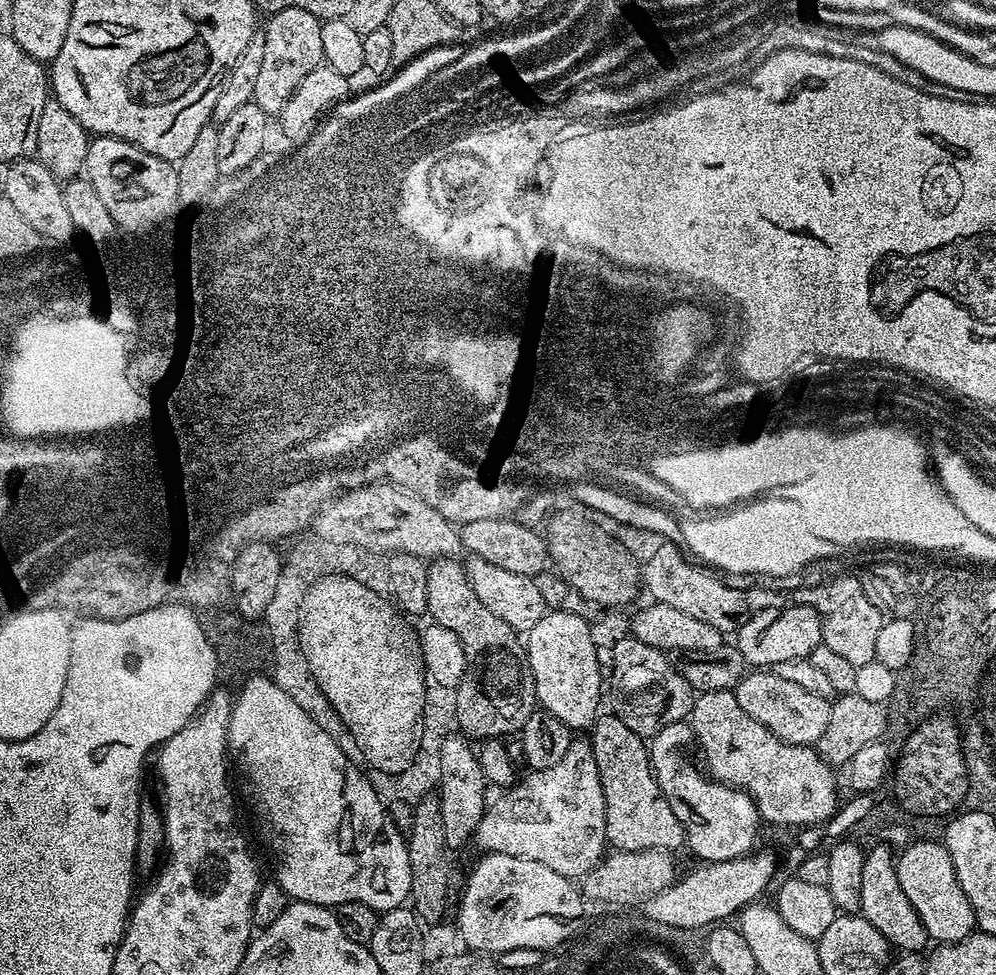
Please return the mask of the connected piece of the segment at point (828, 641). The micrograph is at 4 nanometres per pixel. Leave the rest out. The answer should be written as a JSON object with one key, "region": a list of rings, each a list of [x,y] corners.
{"region":[[[836,576],[825,584],[812,584],[809,588],[800,588],[794,592],[797,604],[810,606],[820,615],[822,642],[835,650],[841,658],[846,658],[850,666],[856,669],[876,659],[874,649],[878,647],[878,630],[882,630],[886,619],[883,612],[866,598],[862,582],[855,576]]]}

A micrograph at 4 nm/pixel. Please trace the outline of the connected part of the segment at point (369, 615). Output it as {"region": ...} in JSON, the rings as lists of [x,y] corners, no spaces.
{"region":[[[331,575],[318,577],[311,581],[301,598],[300,604],[295,609],[300,616],[301,633],[304,636],[304,649],[308,652],[308,660],[312,660],[312,672],[320,676],[320,683],[324,683],[323,693],[329,699],[330,706],[337,712],[337,716],[346,722],[350,734],[356,743],[357,753],[368,759],[368,764],[376,772],[385,772],[388,776],[399,777],[420,754],[422,721],[425,716],[424,705],[420,703],[420,697],[426,692],[426,673],[424,671],[424,655],[420,653],[420,642],[417,633],[412,633],[412,628],[407,624],[405,617],[391,599],[383,600],[372,588],[367,588],[363,579],[356,579],[348,575]]]}

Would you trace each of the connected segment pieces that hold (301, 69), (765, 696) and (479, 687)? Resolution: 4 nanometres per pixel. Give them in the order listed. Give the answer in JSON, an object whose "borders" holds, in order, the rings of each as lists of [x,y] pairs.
{"borders":[[[[287,8],[271,13],[267,17],[268,25],[262,28],[266,38],[266,54],[262,58],[262,67],[258,70],[258,82],[254,85],[252,100],[269,114],[279,114],[284,109],[290,94],[298,90],[298,82],[324,63],[322,54],[322,21],[310,10]]],[[[774,670],[745,671],[734,691],[738,698],[738,706],[742,706],[742,710],[746,710],[750,718],[754,718],[754,722],[762,722],[766,730],[770,730],[787,744],[816,746],[829,725],[833,701],[818,694],[810,694],[810,690],[802,690],[798,682],[778,678]]],[[[437,558],[427,565],[427,570],[427,615],[431,623],[446,626],[455,634],[466,654],[466,670],[455,687],[459,697],[459,731],[473,741],[487,736],[511,738],[523,733],[530,714],[538,708],[525,641],[502,618],[482,606],[461,561],[459,564],[456,558]]]]}

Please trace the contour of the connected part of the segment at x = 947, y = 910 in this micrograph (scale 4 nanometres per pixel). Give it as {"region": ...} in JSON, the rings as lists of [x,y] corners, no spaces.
{"region":[[[936,838],[920,839],[901,852],[904,853],[896,856],[898,882],[906,898],[910,898],[910,906],[914,906],[918,918],[922,918],[929,941],[937,945],[953,944],[977,931],[974,910],[970,910],[970,902],[966,902],[966,894],[962,894],[962,886],[958,886],[954,862],[943,843]]]}

